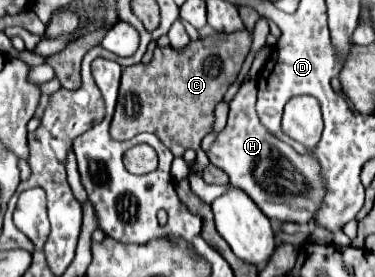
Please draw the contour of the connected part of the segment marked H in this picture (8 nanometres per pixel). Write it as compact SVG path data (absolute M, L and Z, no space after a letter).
M247 80L241 84L239 92L235 94L235 98L231 100L231 110L229 110L229 118L227 118L227 126L219 132L217 142L213 142L211 150L207 152L211 164L215 164L217 168L221 168L231 184L235 188L241 188L259 208L265 216L269 216L271 220L279 220L279 222L313 222L313 214L319 208L321 200L323 200L323 184L319 180L319 166L315 158L303 156L299 152L295 152L289 144L281 142L279 138L275 138L259 120L257 112L255 112L255 102L257 102L257 84L255 80Z

